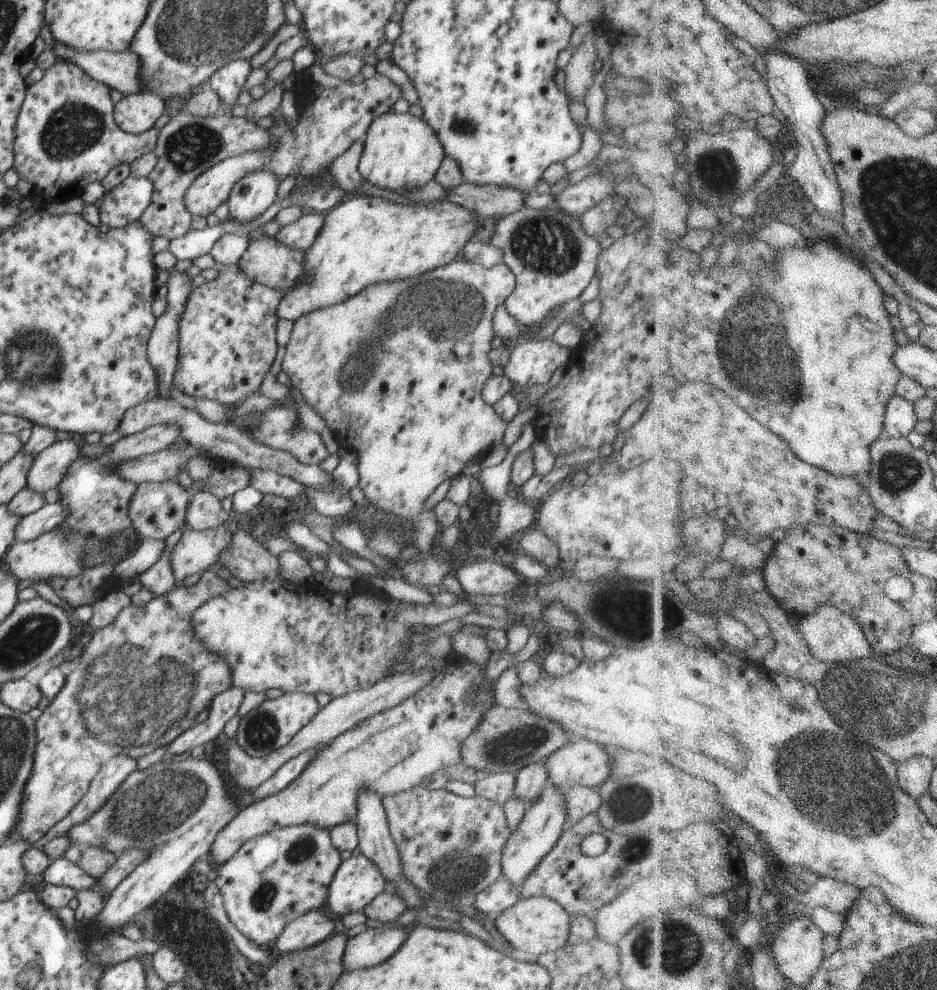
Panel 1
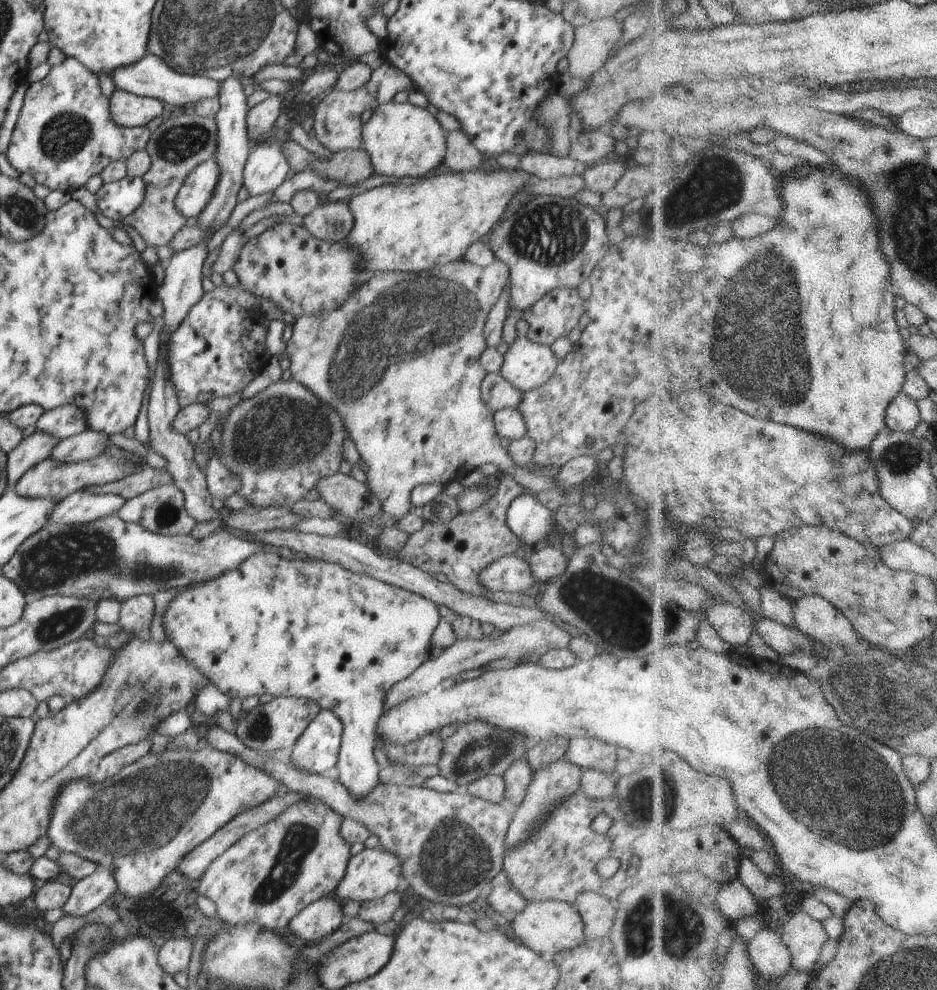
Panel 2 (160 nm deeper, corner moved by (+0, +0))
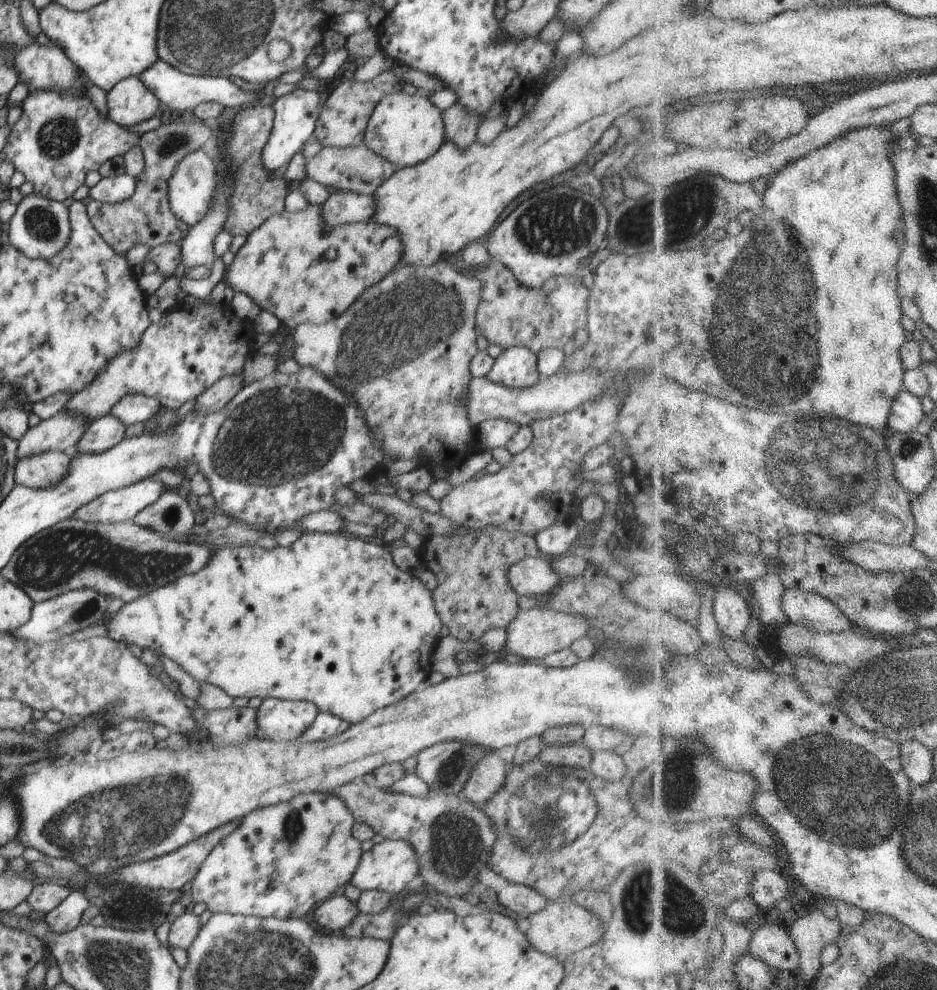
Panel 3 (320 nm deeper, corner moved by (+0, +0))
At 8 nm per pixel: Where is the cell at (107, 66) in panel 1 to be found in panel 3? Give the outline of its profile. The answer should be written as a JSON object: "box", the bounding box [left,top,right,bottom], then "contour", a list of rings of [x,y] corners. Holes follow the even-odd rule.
{"box":[140,61,268,112],"contour":[[[156,61],[147,68],[140,76],[142,82],[156,95],[156,98],[166,104],[172,110],[179,112],[195,109],[202,103],[218,103],[227,108],[244,108],[246,104],[259,100],[260,93],[268,91],[268,88],[256,87],[255,91],[243,90],[240,86],[231,82],[224,76],[187,75],[176,70],[172,65],[164,61]]]}

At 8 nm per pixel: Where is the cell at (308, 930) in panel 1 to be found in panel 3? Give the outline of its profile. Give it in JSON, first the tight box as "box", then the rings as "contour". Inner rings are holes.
{"box":[308,891,359,934],"contour":[[[339,891],[315,908],[308,917],[317,928],[336,934],[342,933],[359,914],[357,903]]]}

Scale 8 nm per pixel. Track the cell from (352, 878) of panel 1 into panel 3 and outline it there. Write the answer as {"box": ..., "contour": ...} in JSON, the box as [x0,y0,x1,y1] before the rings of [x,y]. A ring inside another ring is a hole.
{"box":[351,839,419,894],"contour":[[[384,839],[370,850],[364,851],[354,871],[351,882],[361,891],[376,889],[387,893],[398,894],[406,890],[406,884],[419,874],[419,860],[414,847],[403,840]]]}

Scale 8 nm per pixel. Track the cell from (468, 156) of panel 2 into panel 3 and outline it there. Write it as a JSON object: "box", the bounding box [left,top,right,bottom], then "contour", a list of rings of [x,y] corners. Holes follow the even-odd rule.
{"box":[442,103,482,149],"contour":[[[453,103],[442,113],[446,141],[452,141],[465,149],[476,140],[477,128],[482,121],[478,113],[471,113],[460,103]]]}

